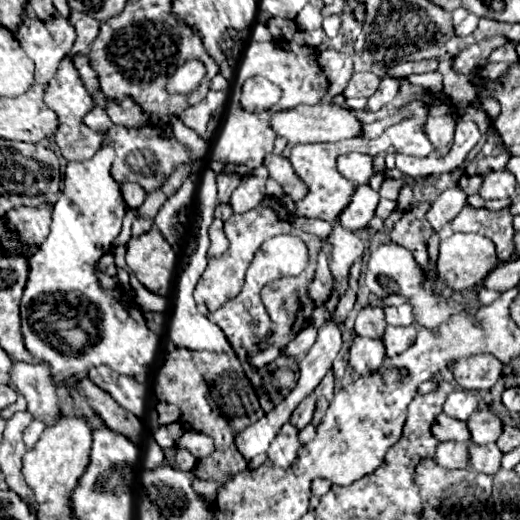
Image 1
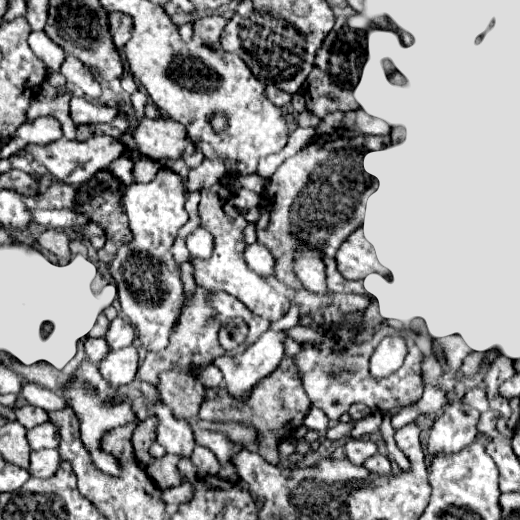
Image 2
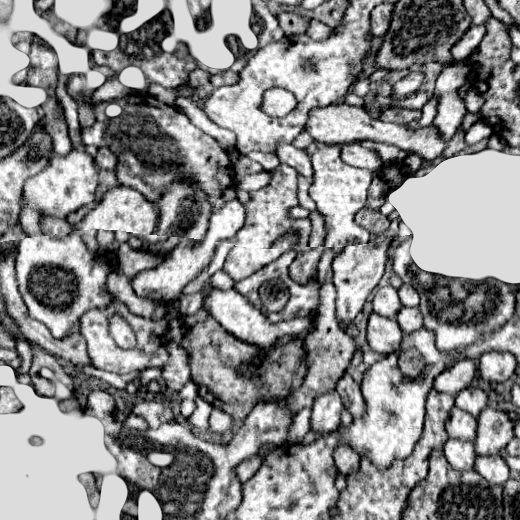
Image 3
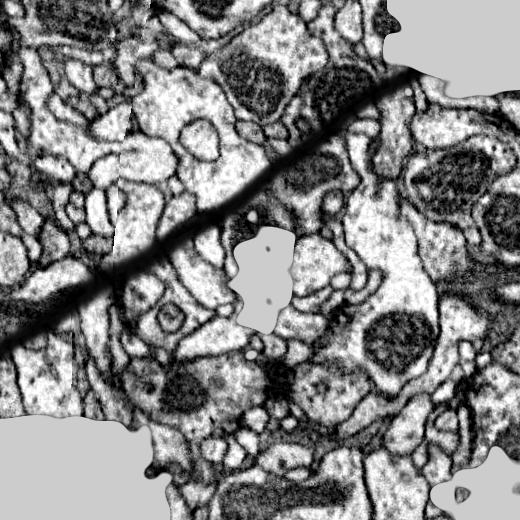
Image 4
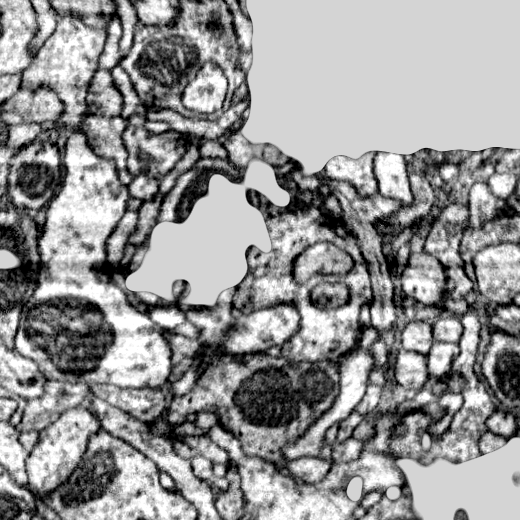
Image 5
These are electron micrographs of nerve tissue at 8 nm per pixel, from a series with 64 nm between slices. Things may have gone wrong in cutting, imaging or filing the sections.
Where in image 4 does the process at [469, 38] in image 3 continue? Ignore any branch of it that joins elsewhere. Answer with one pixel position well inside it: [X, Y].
[12, 9]

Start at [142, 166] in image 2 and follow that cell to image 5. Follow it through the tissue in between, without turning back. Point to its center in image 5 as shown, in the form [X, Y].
[389, 168]

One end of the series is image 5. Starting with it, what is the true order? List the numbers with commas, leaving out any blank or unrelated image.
5, 1, 4, 3, 2

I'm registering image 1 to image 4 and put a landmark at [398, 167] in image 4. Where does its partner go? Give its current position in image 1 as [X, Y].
[67, 158]

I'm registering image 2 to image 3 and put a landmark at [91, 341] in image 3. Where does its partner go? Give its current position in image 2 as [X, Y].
[416, 375]

